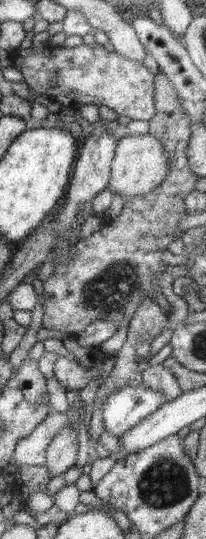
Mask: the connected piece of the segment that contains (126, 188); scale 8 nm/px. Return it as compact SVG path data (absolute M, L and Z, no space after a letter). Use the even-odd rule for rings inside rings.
M132 134L121 137L111 166L110 190L124 200L146 196L163 184L170 171L168 156L162 143L151 134Z

